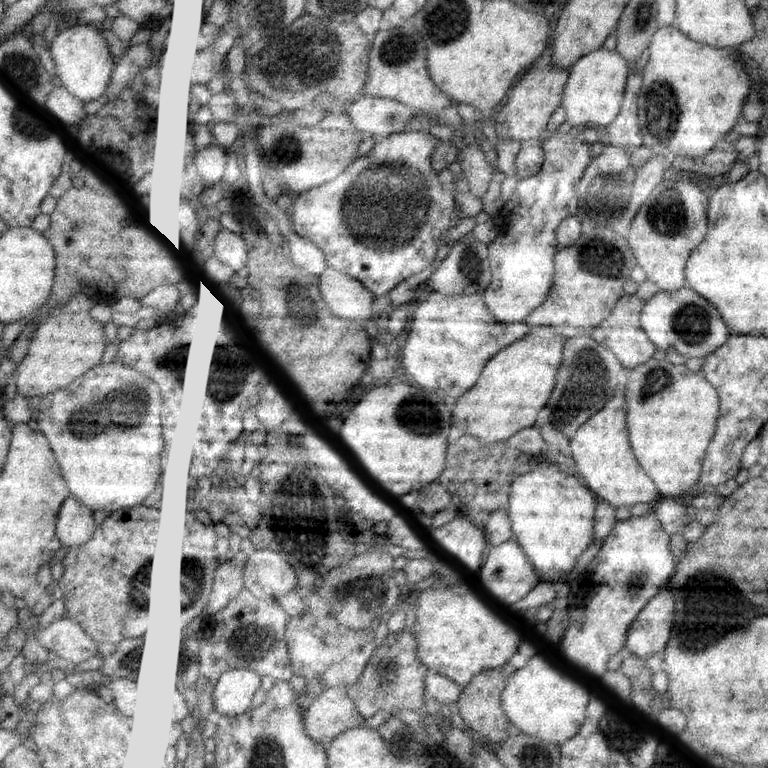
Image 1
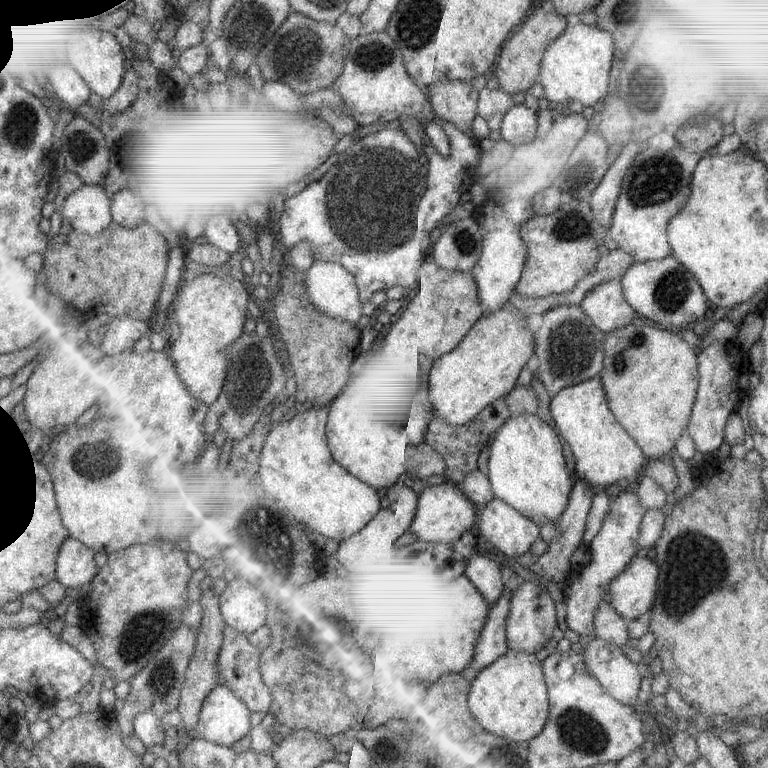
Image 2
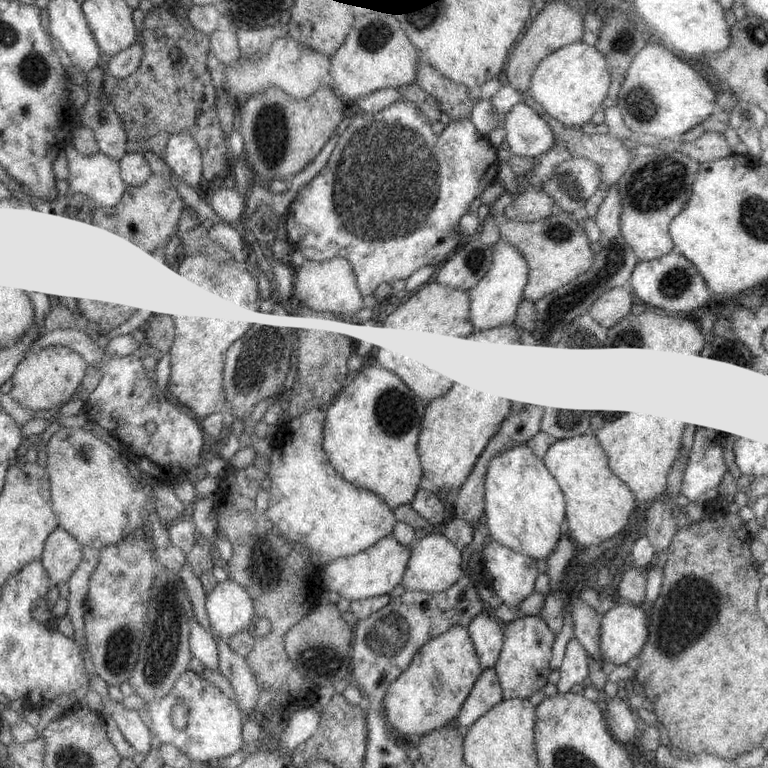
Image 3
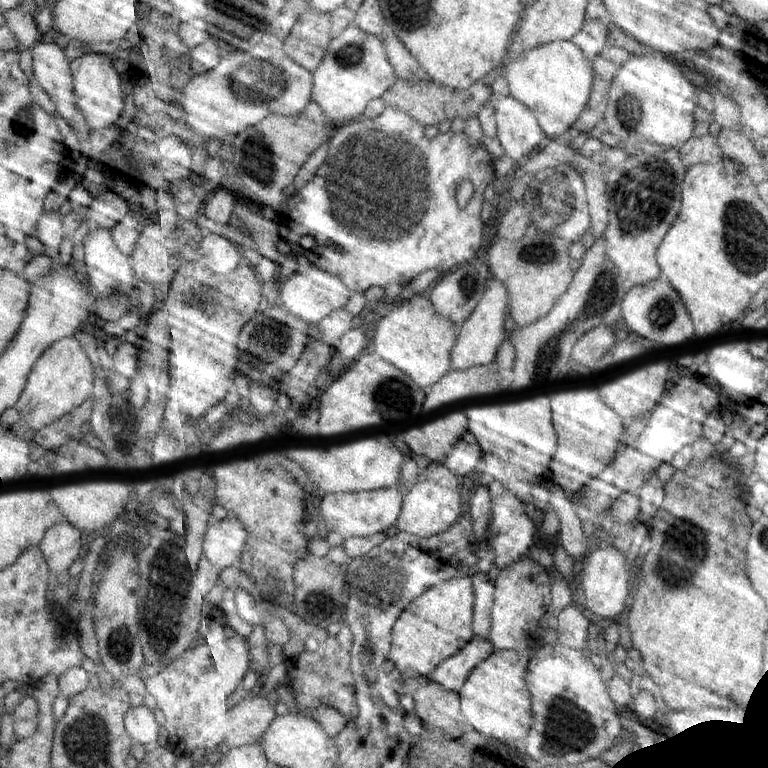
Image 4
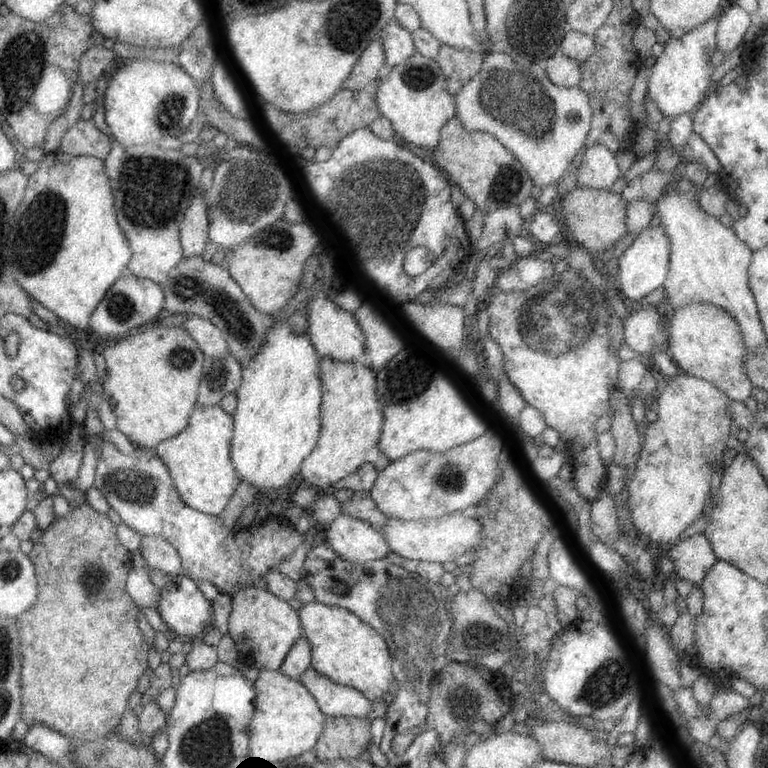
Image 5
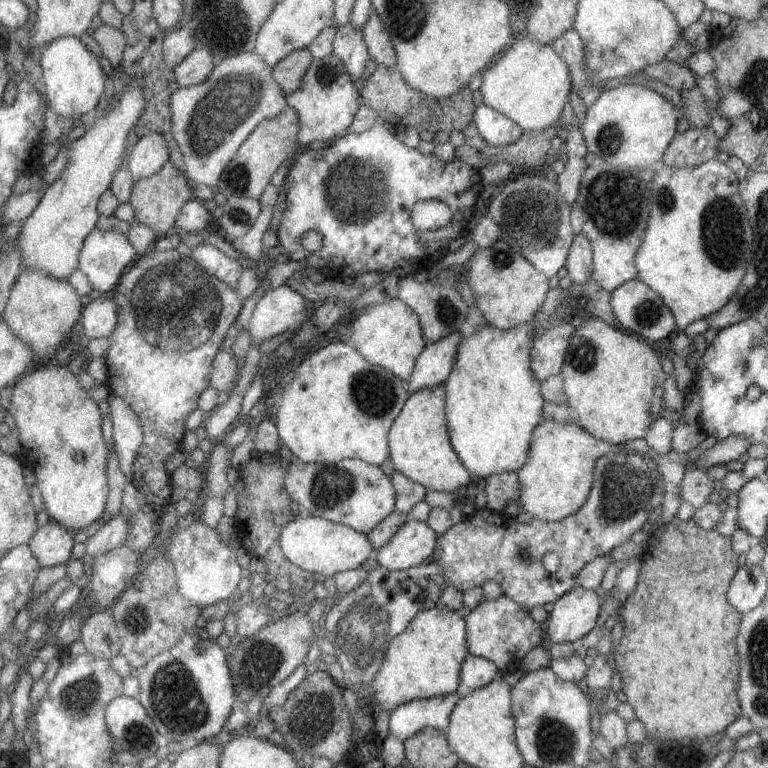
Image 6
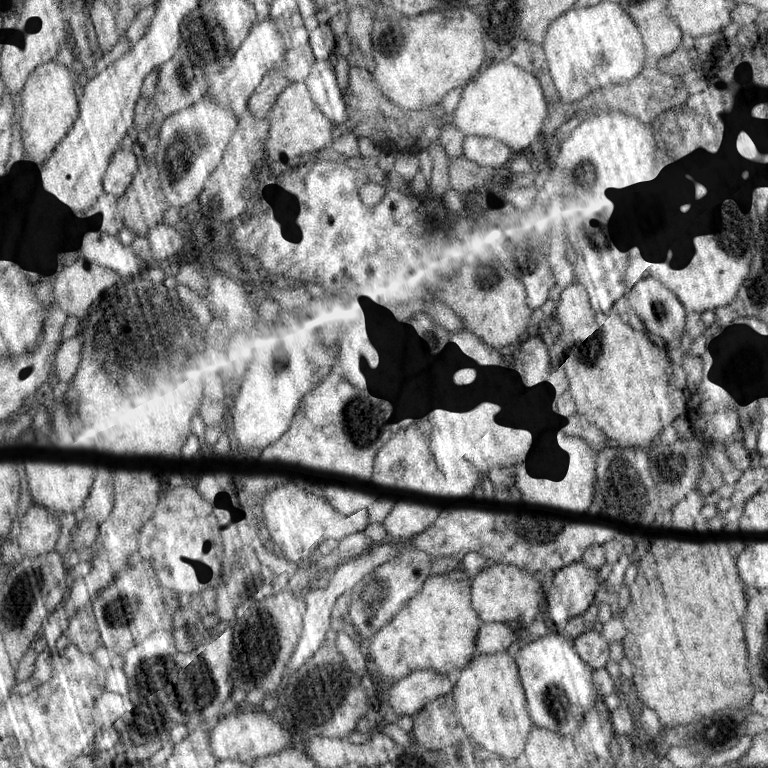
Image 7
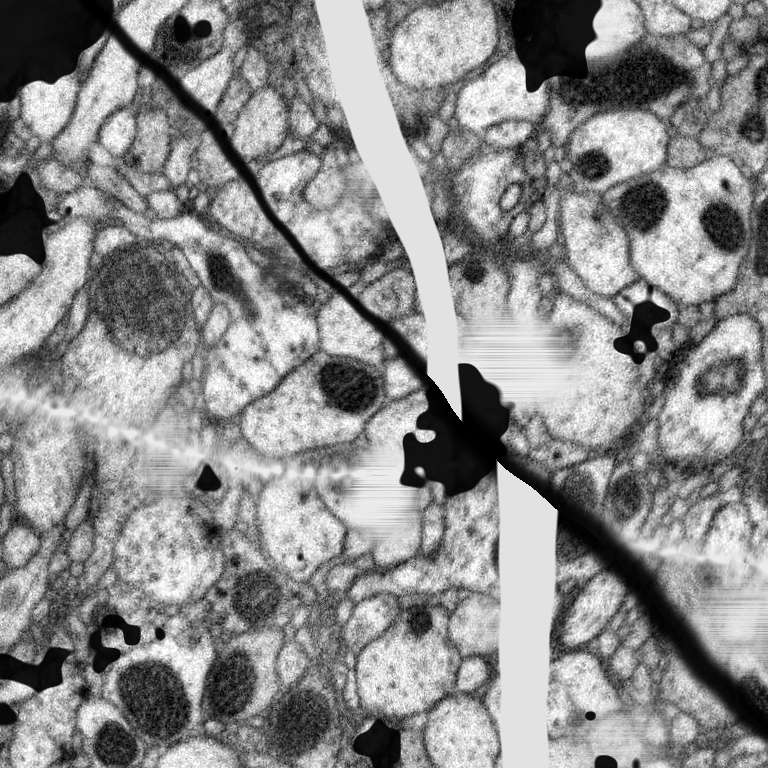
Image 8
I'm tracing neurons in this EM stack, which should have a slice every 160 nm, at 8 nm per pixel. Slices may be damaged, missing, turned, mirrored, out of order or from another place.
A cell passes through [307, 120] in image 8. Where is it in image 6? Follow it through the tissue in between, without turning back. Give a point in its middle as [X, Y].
[348, 46]

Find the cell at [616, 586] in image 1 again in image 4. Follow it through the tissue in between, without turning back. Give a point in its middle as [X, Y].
[574, 622]

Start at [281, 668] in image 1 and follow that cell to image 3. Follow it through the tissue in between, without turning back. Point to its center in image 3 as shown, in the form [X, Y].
[238, 674]

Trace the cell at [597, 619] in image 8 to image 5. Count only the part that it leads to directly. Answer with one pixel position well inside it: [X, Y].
[185, 609]

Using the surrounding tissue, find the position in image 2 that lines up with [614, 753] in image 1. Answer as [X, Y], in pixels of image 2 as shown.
[576, 750]

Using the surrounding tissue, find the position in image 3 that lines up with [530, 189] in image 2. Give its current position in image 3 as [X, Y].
[538, 194]

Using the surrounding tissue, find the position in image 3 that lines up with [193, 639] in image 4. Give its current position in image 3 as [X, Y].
[187, 660]

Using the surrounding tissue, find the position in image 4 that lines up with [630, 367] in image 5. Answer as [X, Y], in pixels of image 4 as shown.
[128, 394]

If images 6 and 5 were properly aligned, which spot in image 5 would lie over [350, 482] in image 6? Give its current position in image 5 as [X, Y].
[435, 470]

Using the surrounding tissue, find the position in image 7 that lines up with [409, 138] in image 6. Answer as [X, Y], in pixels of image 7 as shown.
[393, 158]

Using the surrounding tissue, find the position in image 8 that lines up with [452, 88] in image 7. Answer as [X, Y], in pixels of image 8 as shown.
[469, 73]

